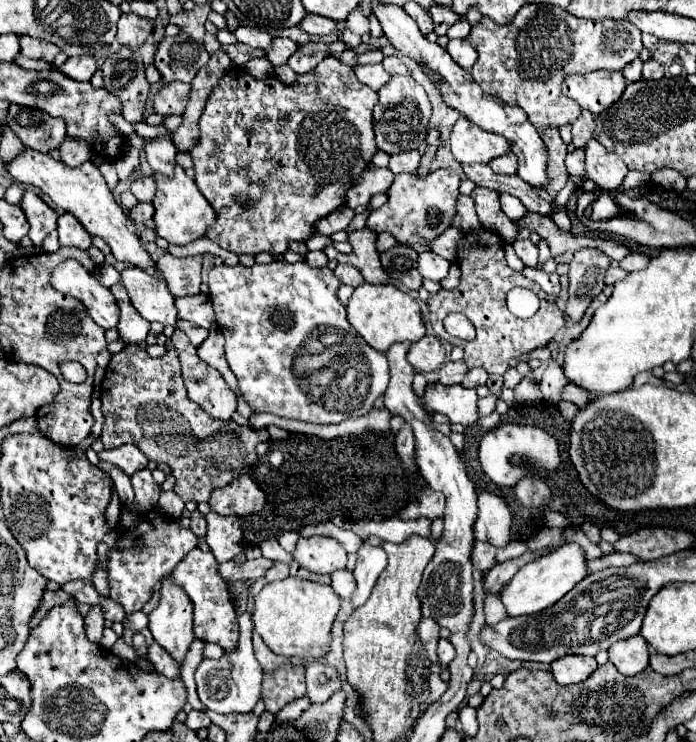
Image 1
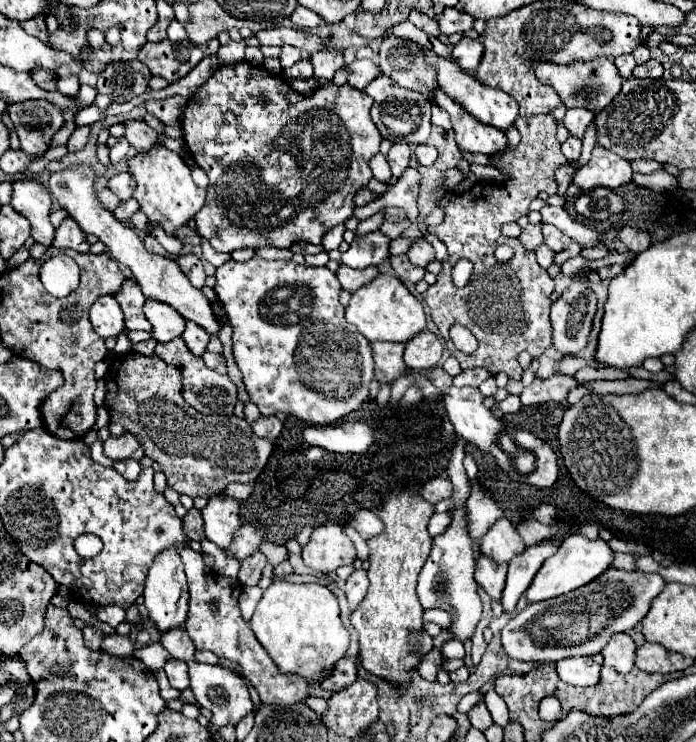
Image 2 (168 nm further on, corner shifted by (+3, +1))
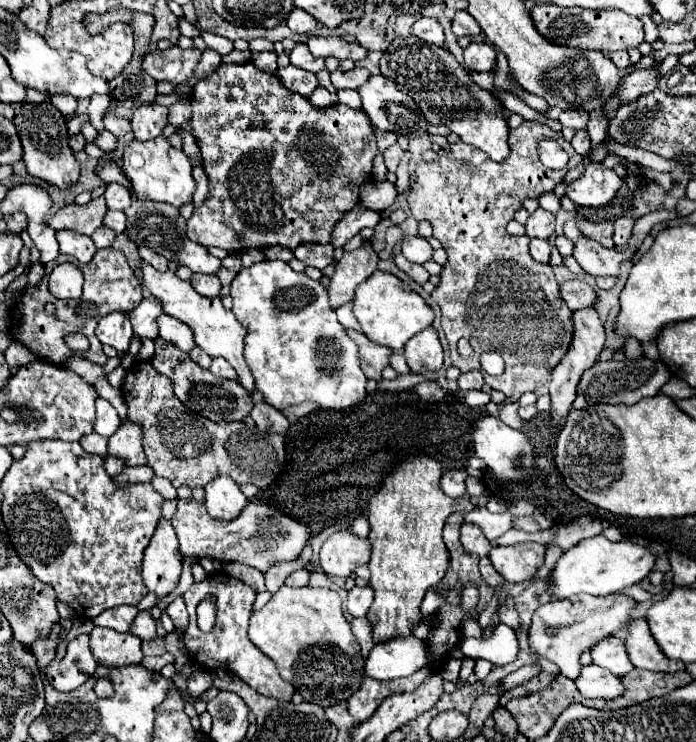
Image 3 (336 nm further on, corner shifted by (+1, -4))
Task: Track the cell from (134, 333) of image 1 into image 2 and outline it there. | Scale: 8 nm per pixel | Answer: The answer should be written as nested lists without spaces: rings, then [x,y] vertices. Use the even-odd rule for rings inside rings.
[[[125,280],[121,290],[115,294],[115,298],[119,300],[119,306],[125,314],[125,328],[127,330],[151,330],[151,324],[147,322],[147,318],[143,314],[145,296],[133,280]]]

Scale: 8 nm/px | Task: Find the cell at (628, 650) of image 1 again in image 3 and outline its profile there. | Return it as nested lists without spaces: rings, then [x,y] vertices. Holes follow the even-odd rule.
[[[611,635],[611,637],[605,637],[603,641],[599,641],[599,645],[595,645],[595,649],[591,651],[593,655],[593,663],[603,667],[603,669],[609,669],[611,673],[623,677],[627,675],[633,665],[625,653],[625,645],[619,637]]]

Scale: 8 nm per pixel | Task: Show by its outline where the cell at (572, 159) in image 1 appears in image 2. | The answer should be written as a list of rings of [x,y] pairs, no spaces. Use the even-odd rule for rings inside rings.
[[[569,136],[567,142],[561,148],[563,148],[563,154],[565,154],[565,158],[569,162],[573,162],[573,160],[577,160],[581,156],[581,140],[575,140],[573,136]]]

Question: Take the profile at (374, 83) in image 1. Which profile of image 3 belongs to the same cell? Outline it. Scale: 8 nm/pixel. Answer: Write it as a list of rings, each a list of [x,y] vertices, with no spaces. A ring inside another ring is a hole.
[[[337,67],[331,73],[331,81],[335,89],[359,89],[367,79],[369,79],[369,71],[363,67],[355,67],[351,71],[343,71],[341,67]]]

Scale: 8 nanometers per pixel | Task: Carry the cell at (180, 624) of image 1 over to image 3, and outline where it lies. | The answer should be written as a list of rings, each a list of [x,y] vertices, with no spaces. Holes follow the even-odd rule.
[[[159,521],[159,529],[155,529],[155,537],[151,537],[151,545],[147,545],[147,553],[143,553],[143,583],[149,591],[163,599],[169,595],[181,577],[183,557],[179,553],[179,541],[171,521]]]

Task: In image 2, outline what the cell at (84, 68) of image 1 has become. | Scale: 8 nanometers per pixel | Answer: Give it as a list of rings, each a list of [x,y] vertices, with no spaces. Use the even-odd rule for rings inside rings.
[[[67,76],[57,80],[57,90],[63,92],[65,96],[77,96],[79,92],[79,76]]]

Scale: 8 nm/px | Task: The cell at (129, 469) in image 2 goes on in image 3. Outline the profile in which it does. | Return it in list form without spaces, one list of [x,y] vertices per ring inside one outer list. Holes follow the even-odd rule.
[[[111,455],[105,459],[105,463],[103,463],[103,465],[105,465],[105,471],[107,471],[107,475],[109,475],[109,477],[119,475],[119,473],[123,471],[123,467],[125,467],[125,463],[123,463],[123,461],[119,461],[117,457],[111,457]]]

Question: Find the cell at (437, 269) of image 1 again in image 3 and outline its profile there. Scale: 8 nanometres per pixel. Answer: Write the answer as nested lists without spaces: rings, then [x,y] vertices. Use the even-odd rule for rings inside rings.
[[[403,237],[401,239],[401,251],[413,263],[425,263],[433,255],[433,247],[423,237]]]

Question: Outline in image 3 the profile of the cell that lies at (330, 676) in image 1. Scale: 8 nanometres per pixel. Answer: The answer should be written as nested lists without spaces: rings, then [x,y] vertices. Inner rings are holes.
[[[365,617],[363,619],[351,619],[351,629],[353,629],[357,643],[363,649],[363,657],[367,657],[369,649],[375,645],[373,643],[373,627],[371,627],[369,619],[365,619]]]

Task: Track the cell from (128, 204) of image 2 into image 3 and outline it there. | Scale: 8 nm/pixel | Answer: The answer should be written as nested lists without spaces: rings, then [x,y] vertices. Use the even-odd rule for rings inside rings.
[[[107,211],[103,223],[105,223],[105,227],[109,227],[113,231],[123,233],[125,231],[125,213],[123,211]]]

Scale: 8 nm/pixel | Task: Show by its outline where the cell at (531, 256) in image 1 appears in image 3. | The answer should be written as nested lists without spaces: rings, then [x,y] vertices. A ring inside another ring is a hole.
[[[539,207],[535,213],[529,215],[525,227],[527,227],[527,237],[547,239],[555,231],[555,215]]]

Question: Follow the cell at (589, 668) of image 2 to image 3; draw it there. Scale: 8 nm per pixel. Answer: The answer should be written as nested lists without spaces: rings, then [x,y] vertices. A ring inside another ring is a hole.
[[[585,665],[581,667],[581,675],[575,681],[583,697],[599,697],[599,699],[615,699],[623,693],[623,683],[617,675],[607,673],[605,669],[599,669],[597,665]]]

